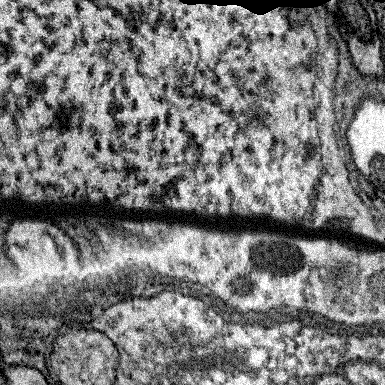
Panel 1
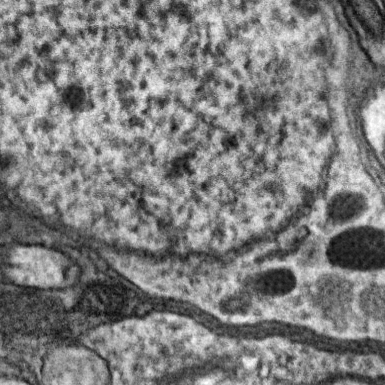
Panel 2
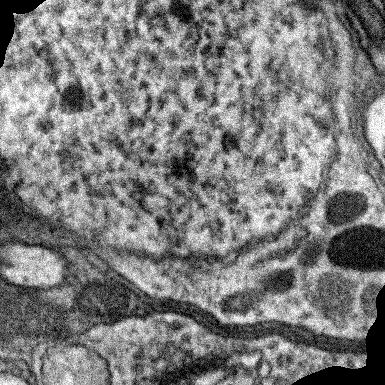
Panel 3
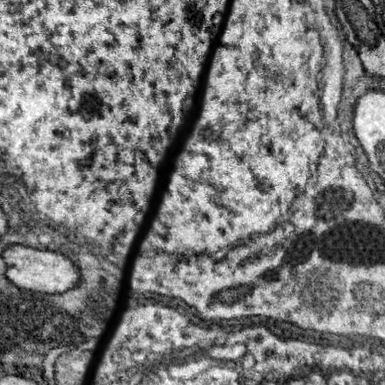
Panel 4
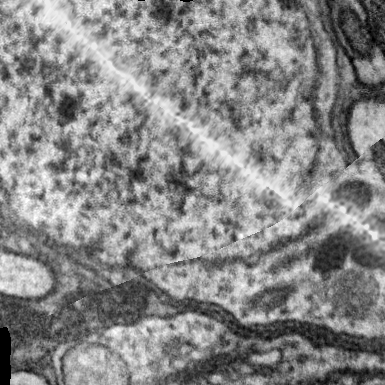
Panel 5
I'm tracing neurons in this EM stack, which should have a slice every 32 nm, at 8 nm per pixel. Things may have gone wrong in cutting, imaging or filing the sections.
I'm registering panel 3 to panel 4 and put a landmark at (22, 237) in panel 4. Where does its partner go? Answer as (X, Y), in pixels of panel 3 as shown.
(9, 231)

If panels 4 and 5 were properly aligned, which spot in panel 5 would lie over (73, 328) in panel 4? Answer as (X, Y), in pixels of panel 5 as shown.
(79, 322)

